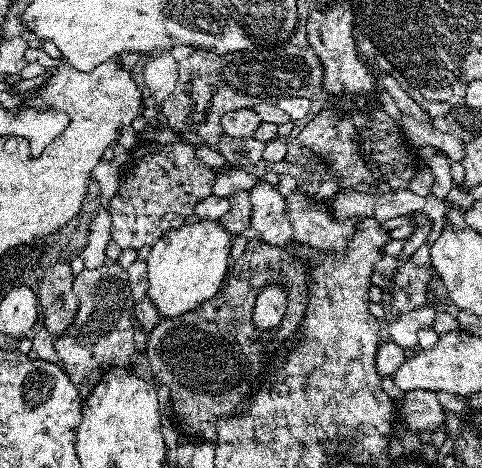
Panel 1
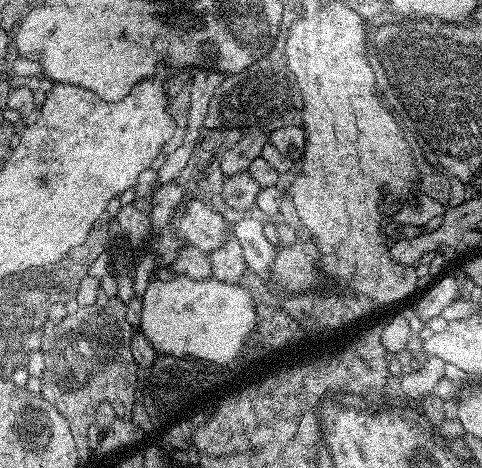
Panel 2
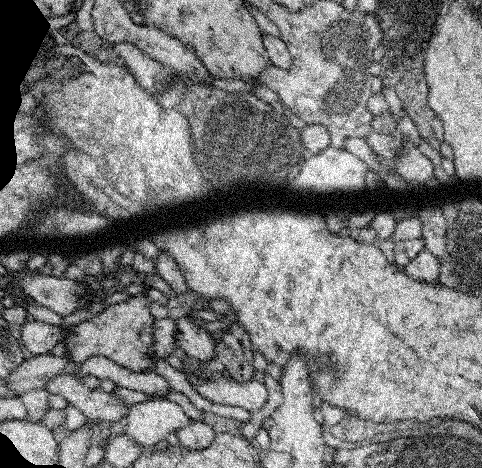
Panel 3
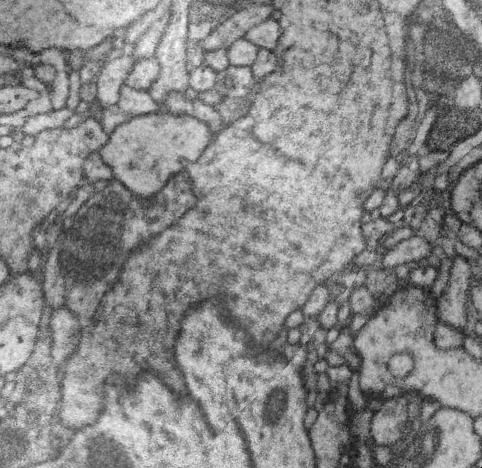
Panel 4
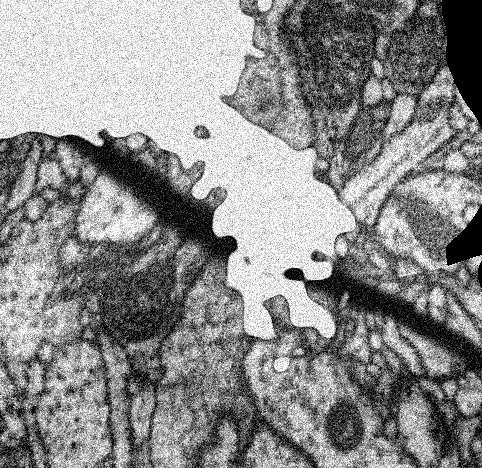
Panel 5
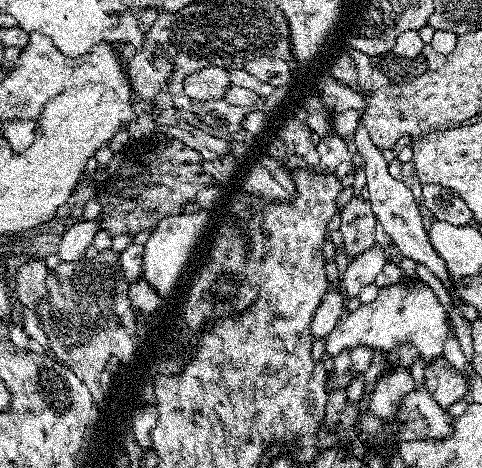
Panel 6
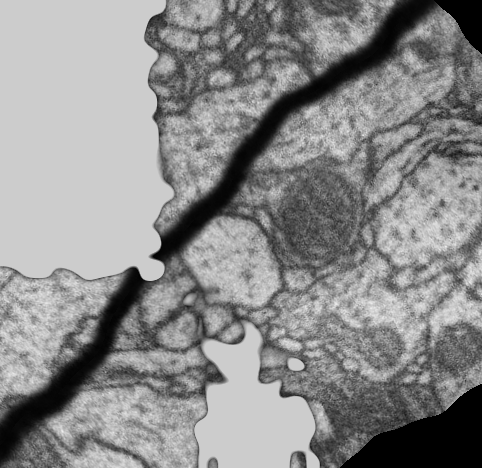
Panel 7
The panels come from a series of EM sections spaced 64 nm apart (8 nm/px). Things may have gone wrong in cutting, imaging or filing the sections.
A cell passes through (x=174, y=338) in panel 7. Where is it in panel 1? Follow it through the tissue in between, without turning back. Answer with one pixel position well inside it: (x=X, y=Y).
(x=228, y=182)

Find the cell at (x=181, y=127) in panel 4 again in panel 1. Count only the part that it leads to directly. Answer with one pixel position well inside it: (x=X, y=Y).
(x=187, y=267)

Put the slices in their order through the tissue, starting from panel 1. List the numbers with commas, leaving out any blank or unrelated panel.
1, 6, 2, 3, 7, 5, 4

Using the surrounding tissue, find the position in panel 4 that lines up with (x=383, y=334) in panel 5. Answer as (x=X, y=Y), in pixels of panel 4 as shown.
(x=337, y=341)

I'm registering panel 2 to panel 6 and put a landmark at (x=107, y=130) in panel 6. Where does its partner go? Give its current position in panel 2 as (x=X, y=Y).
(x=124, y=178)

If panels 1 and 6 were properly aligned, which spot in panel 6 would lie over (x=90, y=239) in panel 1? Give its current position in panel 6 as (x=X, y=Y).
(x=70, y=238)

